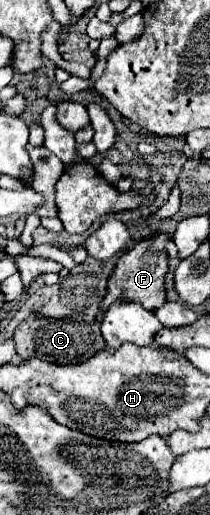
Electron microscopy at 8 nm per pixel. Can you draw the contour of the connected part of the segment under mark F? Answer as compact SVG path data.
M155 234L139 240L131 250L127 250L119 260L117 266L109 278L107 294L103 298L101 310L107 310L117 300L129 300L139 302L143 308L155 310L165 302L165 276L169 270L169 256L167 256L167 244L171 242L169 234Z

